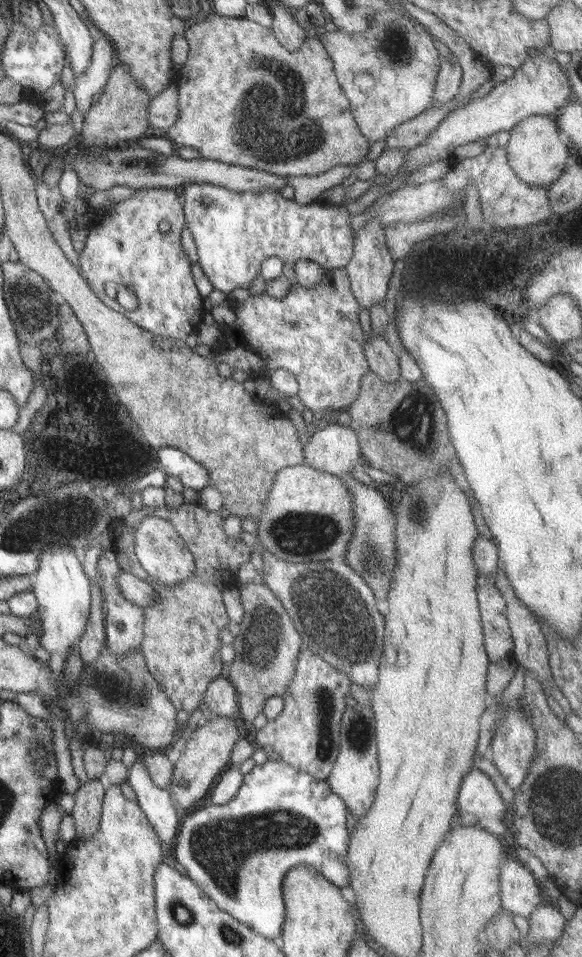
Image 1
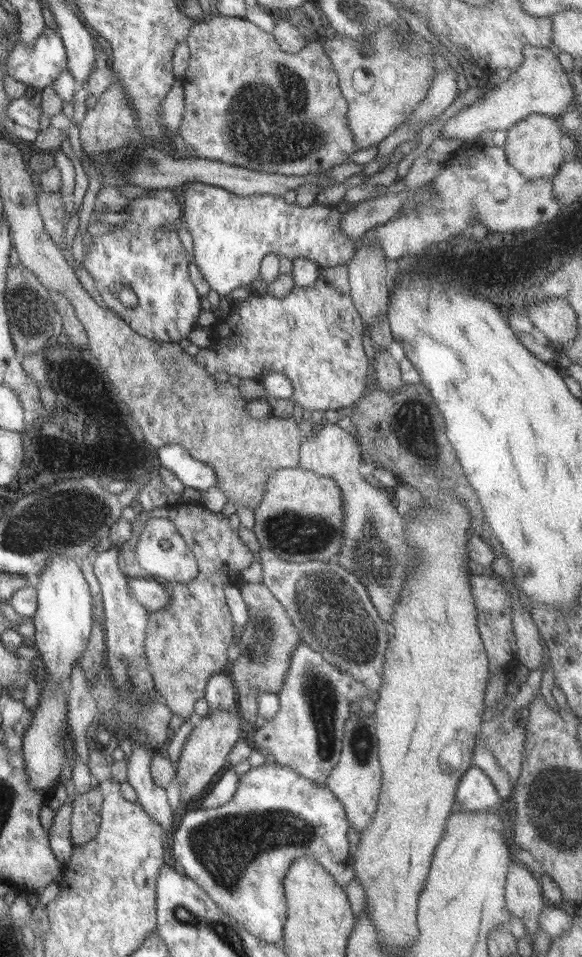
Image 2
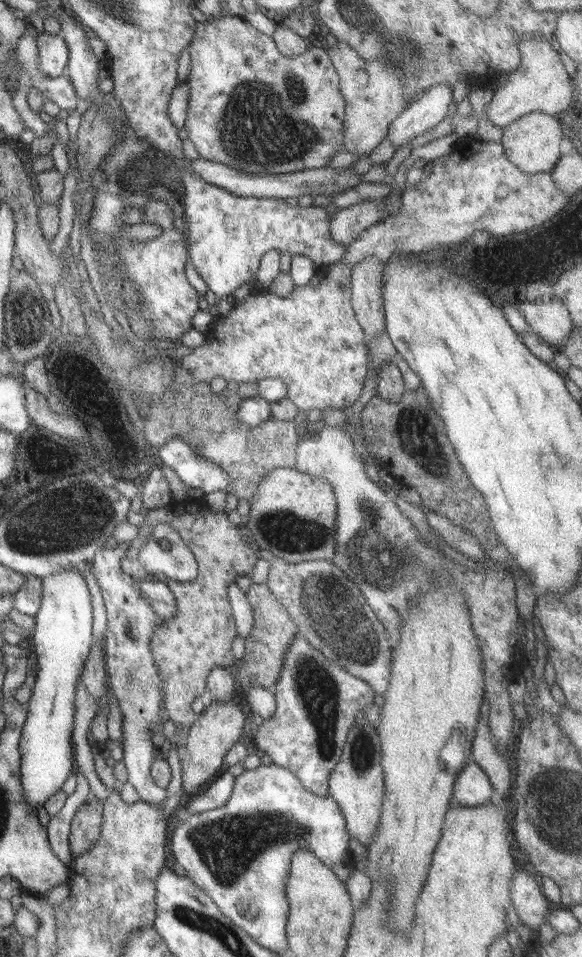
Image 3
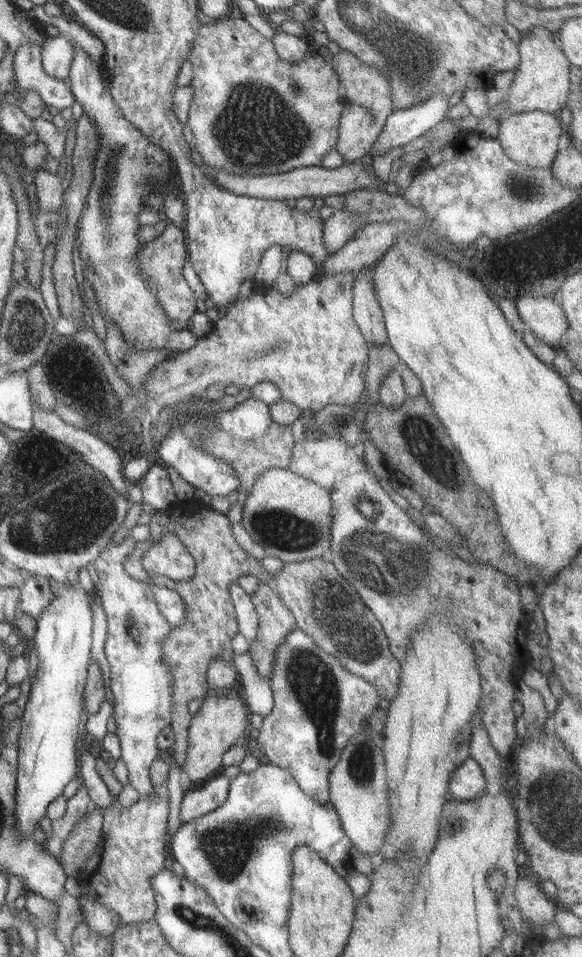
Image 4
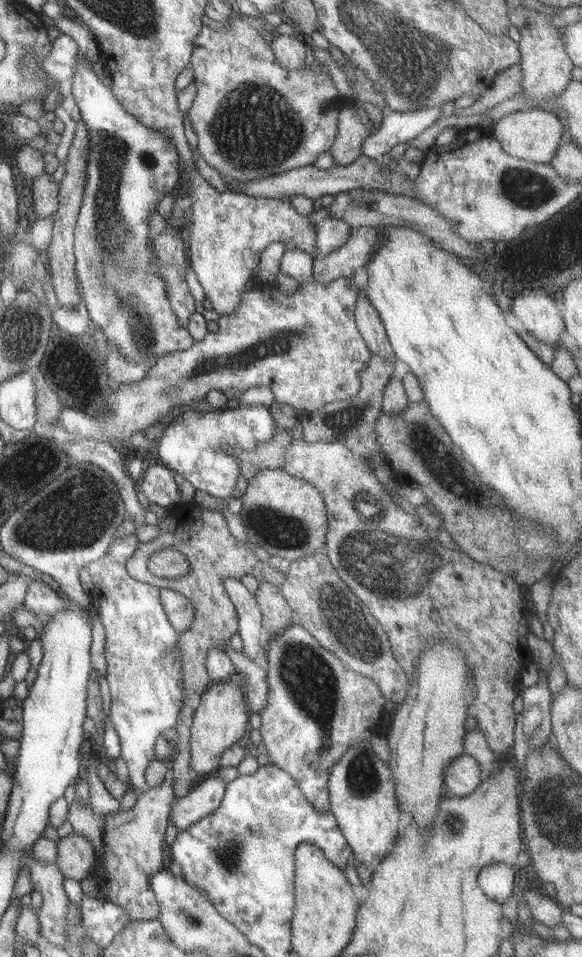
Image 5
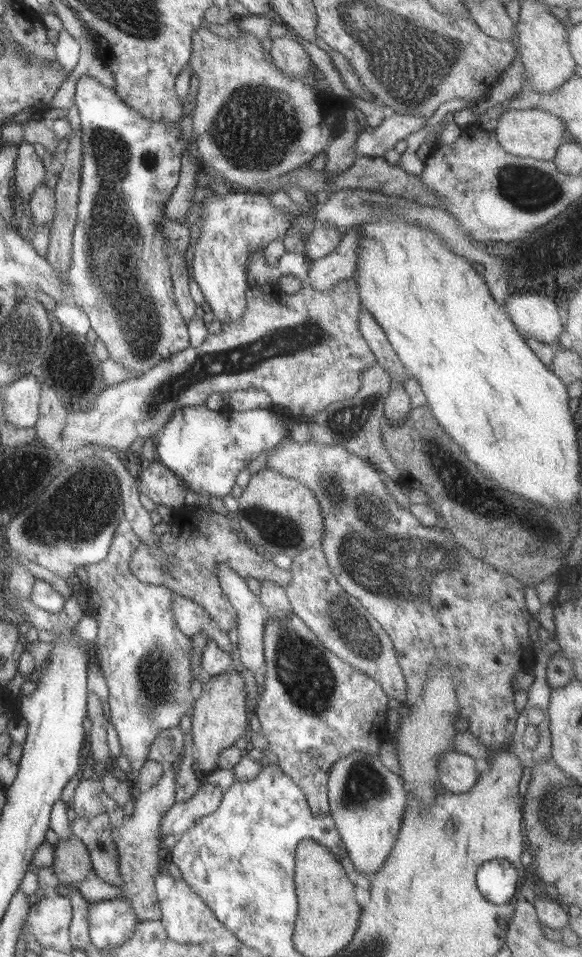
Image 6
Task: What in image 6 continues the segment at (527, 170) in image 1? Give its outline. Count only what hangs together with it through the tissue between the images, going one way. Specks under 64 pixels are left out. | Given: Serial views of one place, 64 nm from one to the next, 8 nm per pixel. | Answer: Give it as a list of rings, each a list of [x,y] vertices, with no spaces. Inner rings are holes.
[[[538,108],[514,109],[502,112],[498,124],[493,130],[502,148],[514,156],[528,157],[529,159],[551,161],[558,152],[558,147],[564,140],[565,122]]]

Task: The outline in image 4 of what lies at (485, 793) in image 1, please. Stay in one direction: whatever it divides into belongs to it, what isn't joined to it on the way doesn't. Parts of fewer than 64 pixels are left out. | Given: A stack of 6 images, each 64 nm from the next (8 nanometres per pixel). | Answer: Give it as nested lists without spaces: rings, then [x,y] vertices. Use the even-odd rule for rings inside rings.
[[[472,757],[464,760],[464,764],[451,773],[448,790],[449,796],[455,800],[474,800],[476,796],[482,796],[487,790],[482,767]]]

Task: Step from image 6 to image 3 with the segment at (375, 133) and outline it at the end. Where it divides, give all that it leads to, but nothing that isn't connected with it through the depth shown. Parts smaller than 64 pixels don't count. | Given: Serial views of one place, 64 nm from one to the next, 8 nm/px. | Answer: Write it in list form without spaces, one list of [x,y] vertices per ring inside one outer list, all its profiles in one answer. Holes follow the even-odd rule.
[[[439,84],[421,92],[392,120],[386,134],[390,143],[402,146],[440,124],[447,116],[452,97],[453,88],[449,88],[449,84]]]

